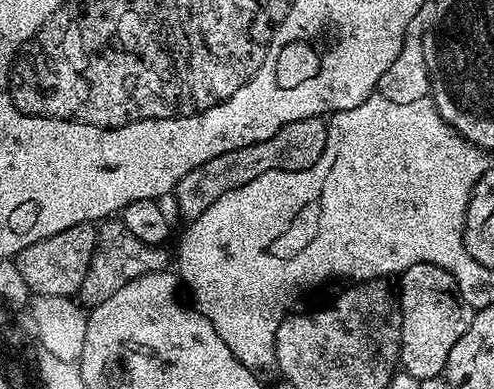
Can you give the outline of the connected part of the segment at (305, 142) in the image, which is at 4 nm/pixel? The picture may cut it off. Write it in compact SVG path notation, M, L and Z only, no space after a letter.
M310 116L301 118L297 122L283 124L273 138L265 138L261 142L253 142L249 146L241 146L237 150L229 150L225 154L217 154L217 158L209 158L209 162L201 162L189 174L185 174L181 185L181 212L188 221L195 220L221 194L229 190L237 190L237 186L245 186L245 182L253 182L253 178L261 178L261 174L269 174L269 170L281 170L282 172L296 172L305 170L321 158L321 150L325 150L325 138L327 137L327 120L322 116Z

